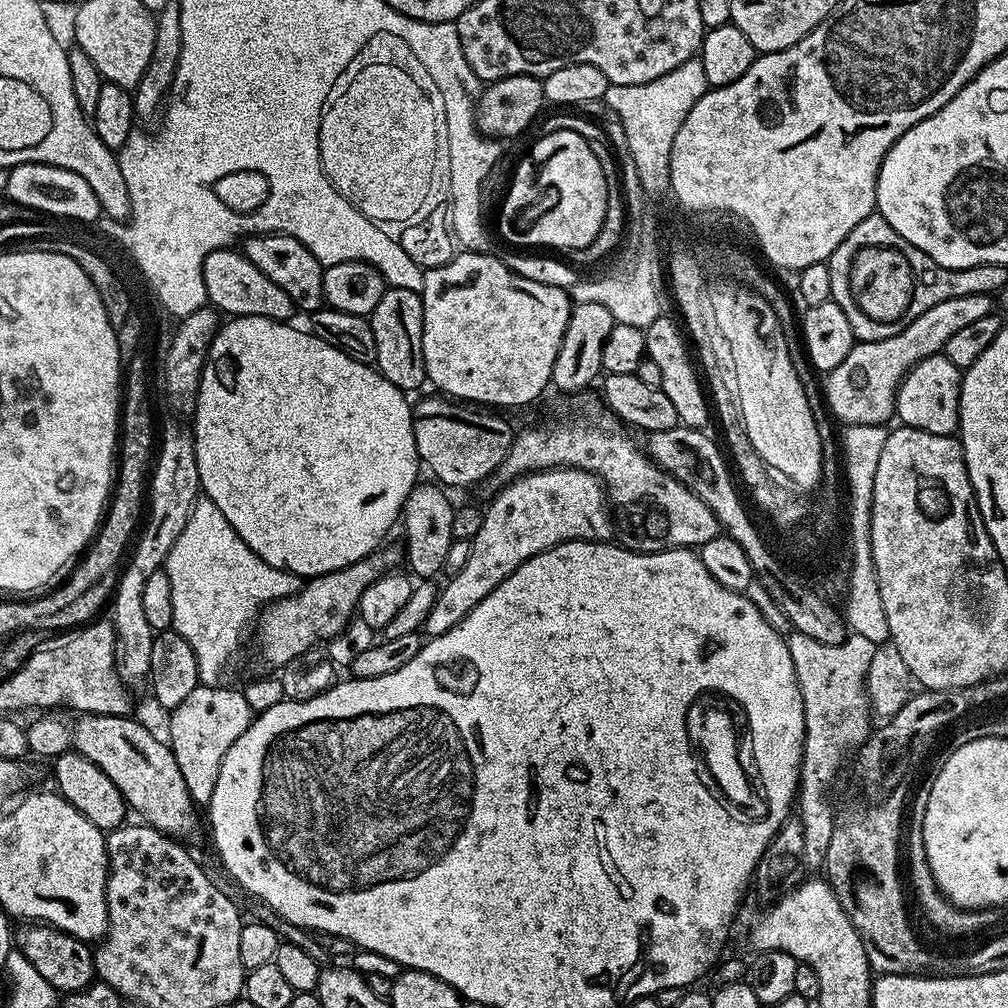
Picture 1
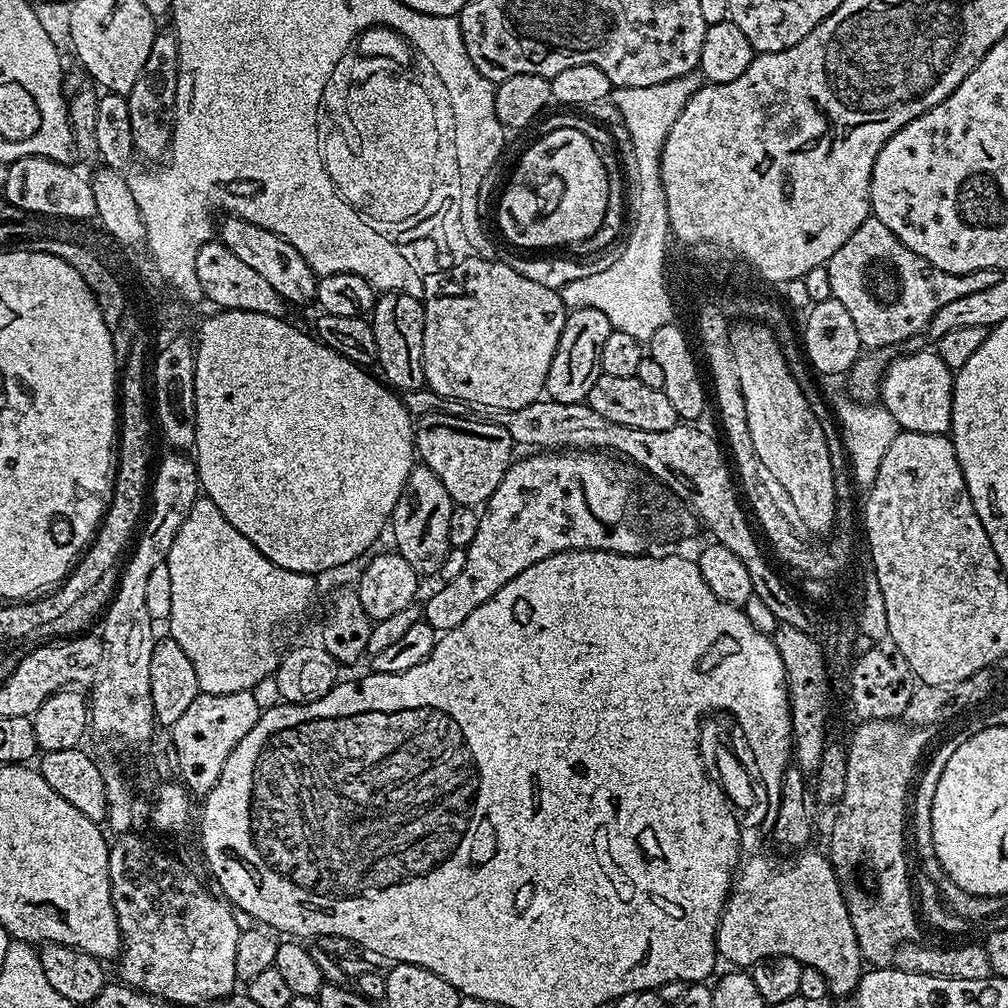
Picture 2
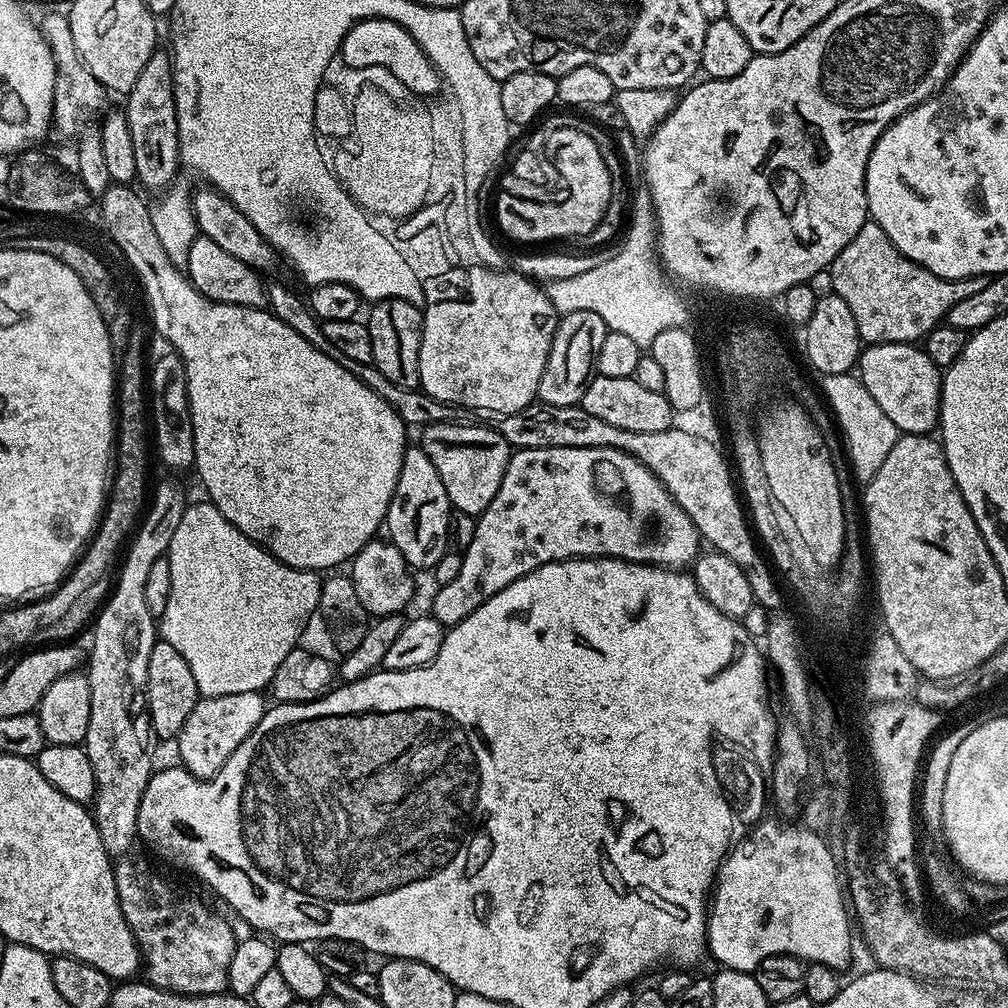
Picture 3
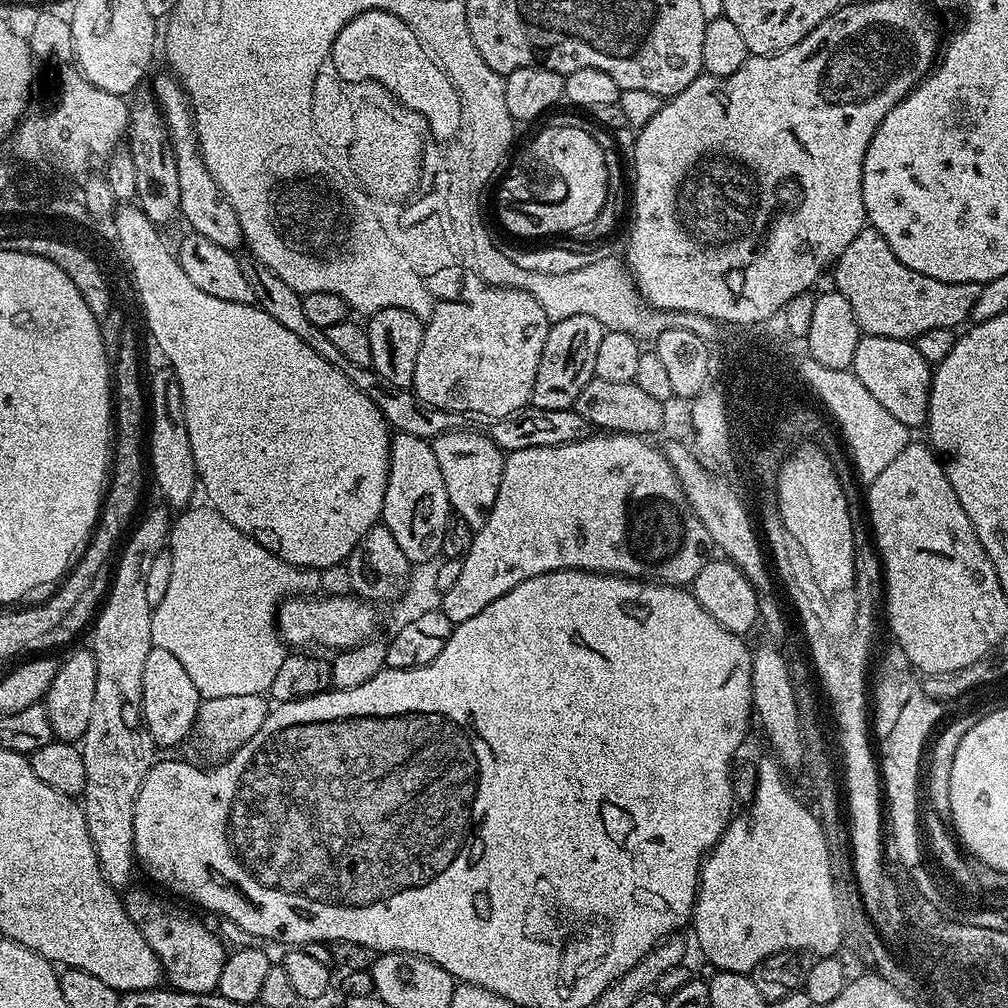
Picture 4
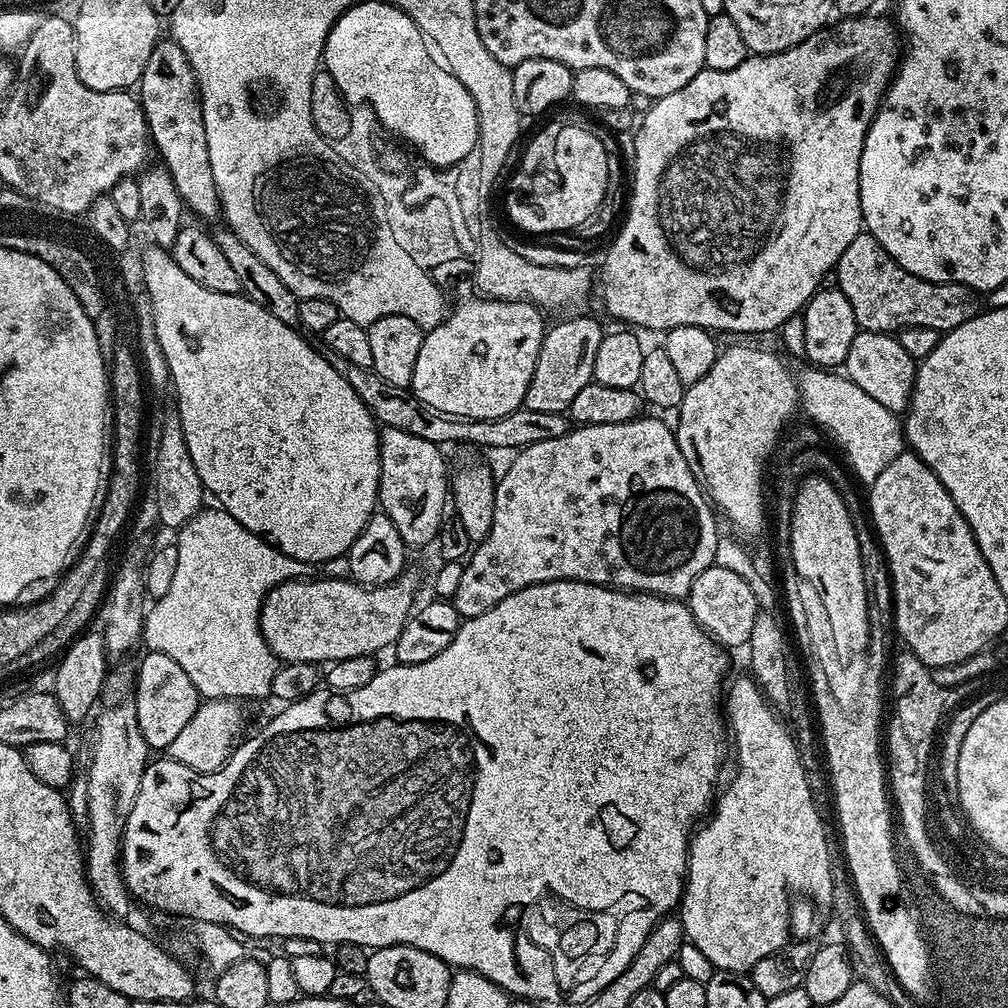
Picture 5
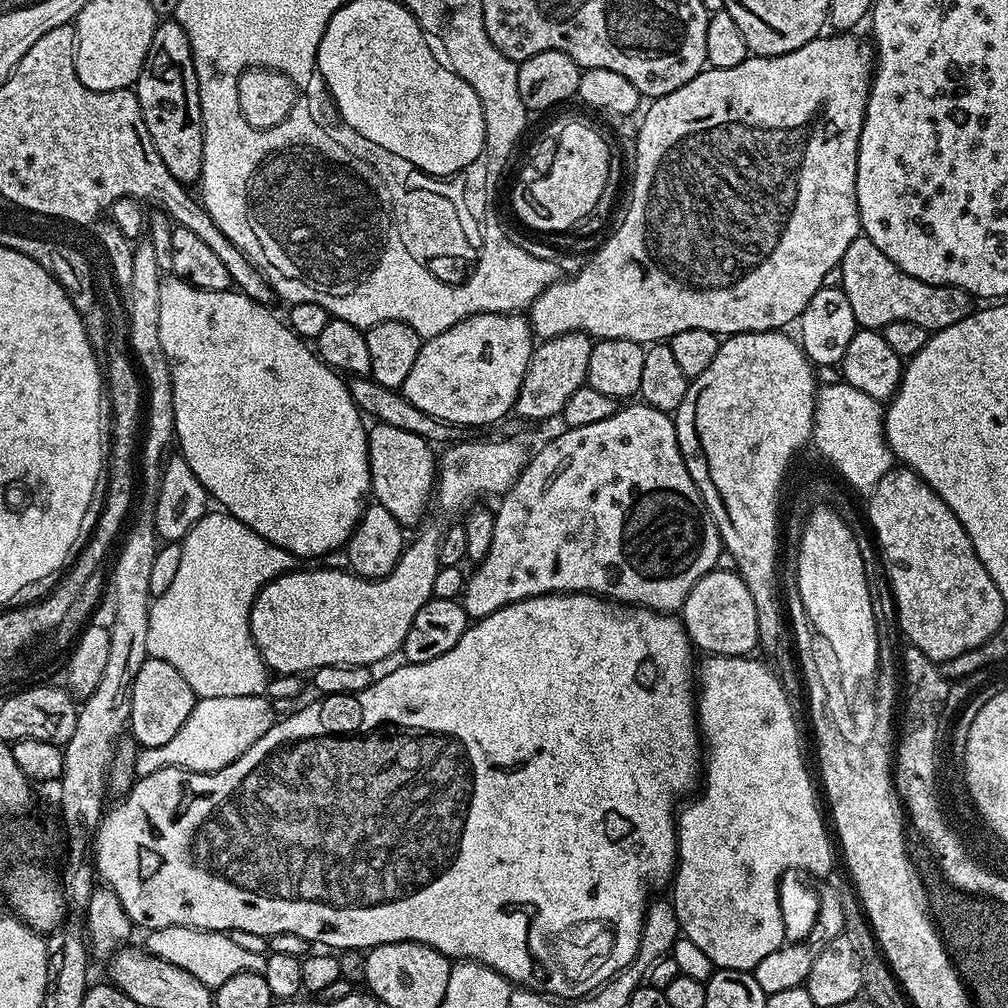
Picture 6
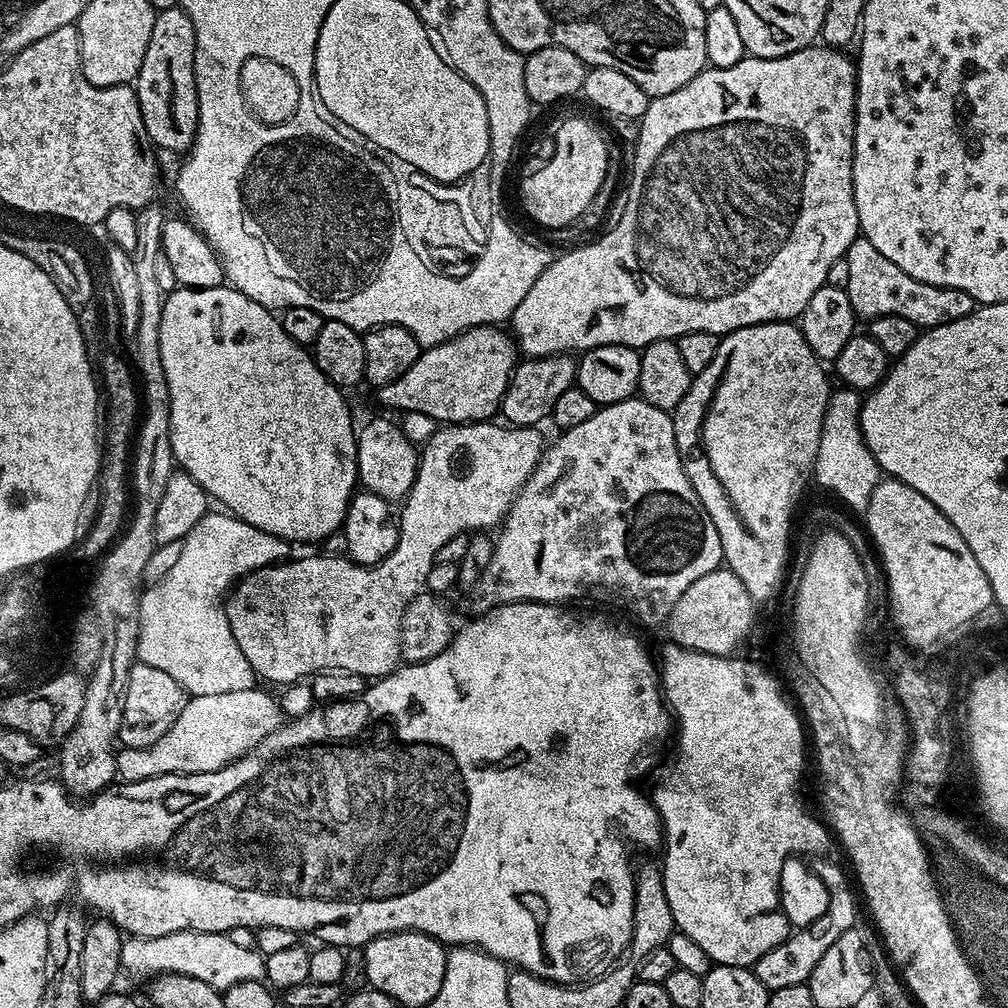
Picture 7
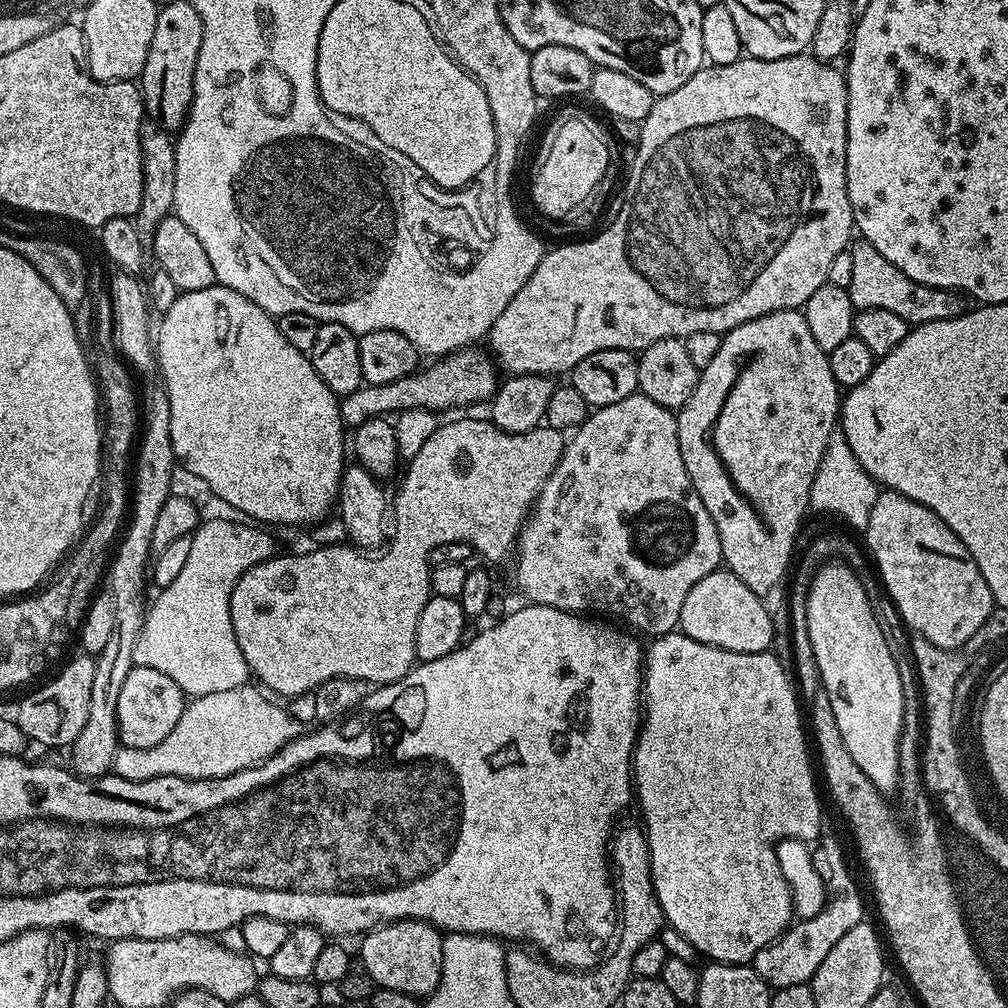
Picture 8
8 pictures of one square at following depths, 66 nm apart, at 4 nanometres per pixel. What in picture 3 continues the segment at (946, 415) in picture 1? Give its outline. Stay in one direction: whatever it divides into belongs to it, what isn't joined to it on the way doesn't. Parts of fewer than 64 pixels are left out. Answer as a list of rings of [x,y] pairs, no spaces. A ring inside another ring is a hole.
[[[912,342],[867,345],[858,361],[858,378],[900,433],[923,436],[937,431],[942,369],[924,353],[923,347]]]

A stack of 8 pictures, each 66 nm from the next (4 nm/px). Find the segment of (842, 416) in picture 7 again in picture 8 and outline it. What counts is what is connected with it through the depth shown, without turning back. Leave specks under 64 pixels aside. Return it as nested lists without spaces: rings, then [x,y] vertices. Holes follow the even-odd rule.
[[[833,434],[826,446],[826,454],[822,454],[818,474],[814,474],[814,482],[808,499],[811,511],[816,514],[829,512],[829,517],[837,516],[838,519],[845,520],[849,525],[844,524],[849,529],[864,530],[868,527],[870,510],[874,510],[874,502],[879,498],[880,493],[881,489],[877,481],[873,480],[870,474],[866,474],[866,470],[862,470],[858,458],[854,458],[854,450],[850,450],[843,435]]]

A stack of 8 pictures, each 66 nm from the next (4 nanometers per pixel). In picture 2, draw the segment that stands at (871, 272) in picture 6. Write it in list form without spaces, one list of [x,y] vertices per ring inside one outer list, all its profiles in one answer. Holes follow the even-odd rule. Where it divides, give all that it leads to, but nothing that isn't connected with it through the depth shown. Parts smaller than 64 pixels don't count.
[[[875,218],[864,220],[862,226],[858,226],[858,230],[854,230],[854,235],[856,235],[854,240],[874,240],[872,236],[876,236],[876,240],[886,240],[886,250],[878,250],[878,254],[874,254],[872,276],[868,272],[868,276],[858,278],[858,282],[854,278],[838,278],[838,253],[836,252],[828,259],[826,267],[830,274],[832,299],[842,302],[842,306],[846,306],[854,326],[858,329],[861,345],[868,350],[885,350],[884,348],[890,347],[891,344],[900,344],[903,340],[918,335],[919,332],[923,333],[927,329],[928,323],[934,318],[934,314],[938,314],[938,310],[942,310],[942,306],[954,302],[957,298],[966,298],[966,294],[975,294],[977,290],[986,290],[990,286],[994,286],[994,282],[1002,279],[1001,269],[998,268],[974,270],[966,274],[954,274],[936,268],[936,274],[934,276],[930,274],[930,280],[934,278],[934,284],[930,284],[930,288],[908,288],[908,284],[904,288],[904,278],[918,280],[920,266],[922,266],[922,272],[924,270],[933,272],[935,267],[921,256],[917,260],[912,260],[914,250],[910,250],[910,246],[903,244],[881,220]]]

